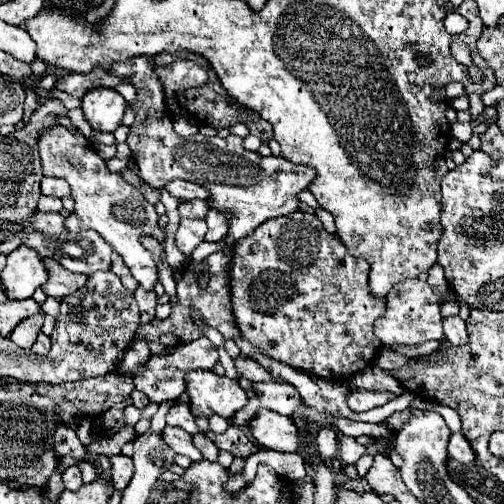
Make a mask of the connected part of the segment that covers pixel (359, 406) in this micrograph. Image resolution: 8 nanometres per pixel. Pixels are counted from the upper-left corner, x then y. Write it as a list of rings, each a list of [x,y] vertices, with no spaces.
[[[353,388],[347,394],[347,404],[353,412],[365,412],[377,406],[387,404],[389,400],[393,400],[395,396],[391,392],[369,392],[369,390],[361,390],[361,388]]]

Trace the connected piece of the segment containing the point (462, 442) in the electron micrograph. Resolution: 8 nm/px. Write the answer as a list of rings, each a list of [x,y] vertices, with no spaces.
[[[453,432],[451,438],[449,438],[449,454],[451,458],[463,462],[463,464],[469,464],[469,462],[475,462],[475,452],[471,450],[469,442],[465,440],[465,436],[461,432]]]

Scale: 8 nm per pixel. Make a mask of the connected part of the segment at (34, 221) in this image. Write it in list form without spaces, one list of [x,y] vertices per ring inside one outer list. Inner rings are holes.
[[[37,212],[33,218],[31,218],[31,226],[45,232],[47,236],[51,238],[57,238],[59,234],[65,232],[65,226],[63,226],[63,216],[59,212]]]

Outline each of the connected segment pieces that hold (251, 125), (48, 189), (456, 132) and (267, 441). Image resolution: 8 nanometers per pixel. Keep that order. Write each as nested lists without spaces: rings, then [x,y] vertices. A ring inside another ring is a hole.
[[[189,52],[159,54],[159,56],[153,56],[153,62],[155,62],[157,66],[163,66],[163,64],[167,66],[167,64],[171,64],[171,62],[179,60],[179,58],[193,58],[193,62],[199,62],[199,66],[203,66],[203,68],[207,70],[207,74],[209,74],[207,84],[203,84],[201,88],[195,88],[195,90],[185,90],[183,94],[179,94],[179,104],[181,104],[181,106],[185,106],[185,110],[189,110],[193,116],[197,116],[197,120],[199,120],[199,122],[207,120],[207,124],[209,124],[209,126],[213,126],[215,130],[231,128],[233,124],[243,122],[243,124],[251,130],[251,134],[253,134],[253,136],[257,136],[257,138],[261,138],[263,142],[269,142],[269,140],[273,138],[273,126],[271,126],[271,124],[267,124],[259,114],[255,114],[255,112],[251,112],[251,110],[243,108],[243,106],[241,106],[241,104],[237,104],[233,98],[229,98],[229,94],[227,94],[227,92],[223,90],[223,86],[219,84],[219,80],[217,80],[215,72],[211,70],[211,66],[209,66],[209,64],[205,64],[203,60],[197,60],[197,58],[195,58],[195,54],[189,54]]]
[[[43,178],[41,180],[41,194],[45,194],[45,196],[57,196],[57,198],[65,198],[65,196],[69,196],[69,192],[71,192],[71,188],[67,186],[67,182],[63,182],[63,180],[59,180],[59,178]]]
[[[479,116],[477,120],[473,120],[473,122],[469,122],[469,124],[455,122],[455,124],[451,126],[453,136],[455,136],[455,138],[459,138],[459,140],[463,140],[463,142],[467,142],[467,140],[471,138],[471,128],[473,128],[473,126],[477,126],[477,124],[481,124],[481,122],[489,122],[489,120],[487,120],[487,118],[483,118],[483,116]]]
[[[257,410],[247,428],[263,448],[279,452],[297,452],[301,448],[301,434],[293,420],[273,410]]]

